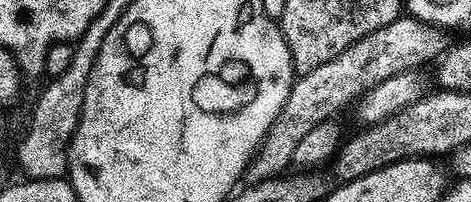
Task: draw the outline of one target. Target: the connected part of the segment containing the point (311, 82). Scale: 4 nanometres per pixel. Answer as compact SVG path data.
M399 17L384 29L376 29L376 33L368 33L368 37L348 45L340 57L324 61L324 65L312 69L312 73L298 75L288 93L288 101L284 101L284 109L280 109L276 121L272 121L261 147L254 152L246 167L245 182L255 185L281 176L285 172L282 170L293 164L296 145L300 145L300 141L304 141L304 136L311 129L316 129L316 125L325 119L334 119L341 107L348 106L353 99L354 102L359 100L380 81L418 69L418 66L430 63L434 58L437 60L444 51L441 35L437 28L418 19Z

